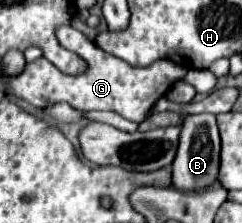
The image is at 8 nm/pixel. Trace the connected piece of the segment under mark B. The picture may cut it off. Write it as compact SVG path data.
M201 113L189 115L183 121L183 131L179 137L179 149L173 161L173 185L181 191L199 191L211 187L219 181L219 161L221 159L221 139L215 123L215 115Z

